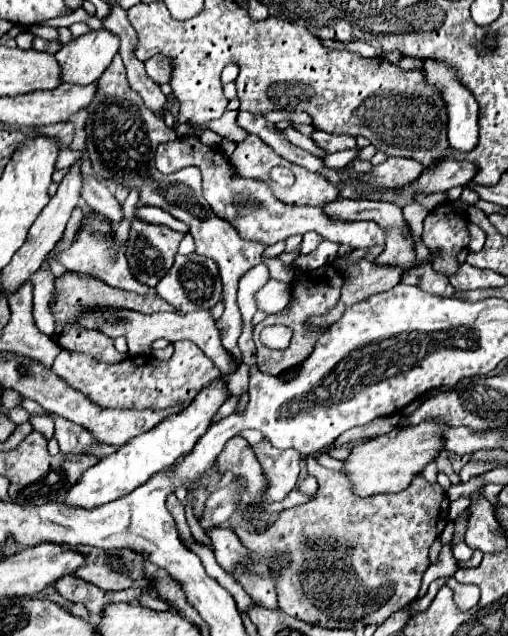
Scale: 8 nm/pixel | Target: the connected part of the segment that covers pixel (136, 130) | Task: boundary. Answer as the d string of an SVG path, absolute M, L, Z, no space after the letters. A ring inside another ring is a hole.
M116 54L112 64L106 68L106 72L96 82L96 96L88 104L88 120L86 120L86 152L92 162L94 178L110 184L120 184L128 188L140 190L142 204L158 206L174 218L188 224L190 234L196 242L196 252L200 256L212 258L218 264L220 278L222 278L222 302L224 302L224 314L216 320L216 328L222 338L224 350L236 360L236 366L242 364L242 354L238 348L238 336L242 334L242 314L236 304L236 290L238 280L256 264L262 262L262 250L260 244L252 244L248 240L240 240L236 236L236 230L232 224L224 224L224 220L216 220L212 212L208 212L208 204L204 204L202 196L202 178L200 170L184 168L176 174L164 176L154 166L154 154L158 148L158 134L176 134L174 130L166 128L164 120L160 116L154 116L152 110L144 106L138 92L134 92L126 80L126 68L122 64L122 58Z

